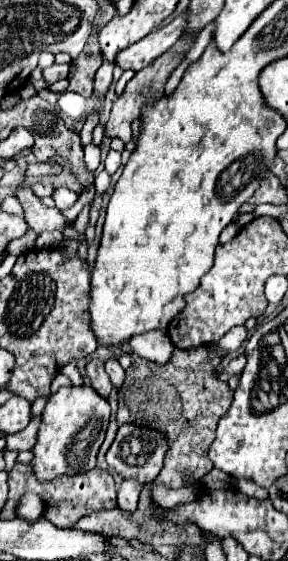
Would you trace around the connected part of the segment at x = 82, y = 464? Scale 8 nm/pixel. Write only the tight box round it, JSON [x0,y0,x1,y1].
[34,385,110,479]

